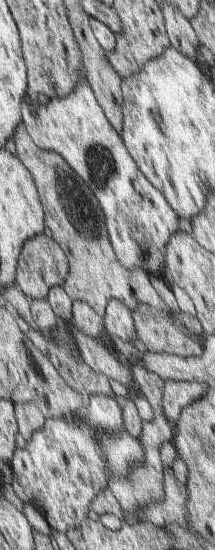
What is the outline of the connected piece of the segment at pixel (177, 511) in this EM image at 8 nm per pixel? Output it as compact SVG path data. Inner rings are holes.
M165 469L165 501L142 508L138 514L140 519L153 522L158 527L180 525L186 528L190 525L190 511L188 501L190 491L187 483L181 483L175 477L173 469Z

